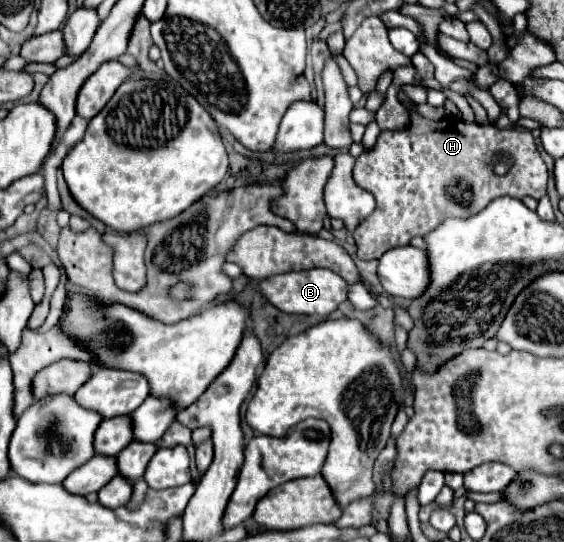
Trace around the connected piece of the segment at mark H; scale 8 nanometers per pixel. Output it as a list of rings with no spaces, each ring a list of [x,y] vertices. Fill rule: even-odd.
[[[410,110],[410,126],[406,130],[380,132],[376,144],[356,158],[354,180],[360,188],[370,190],[376,198],[376,210],[354,230],[358,258],[378,260],[382,252],[396,246],[406,246],[414,236],[424,236],[450,216],[470,216],[480,212],[498,196],[512,196],[518,200],[530,196],[540,200],[546,194],[548,169],[536,150],[530,130],[526,128],[496,130],[494,126],[466,124],[454,116],[446,116],[439,121],[426,120]],[[498,154],[504,154],[512,160],[512,166],[504,176],[496,176],[492,172]]]

